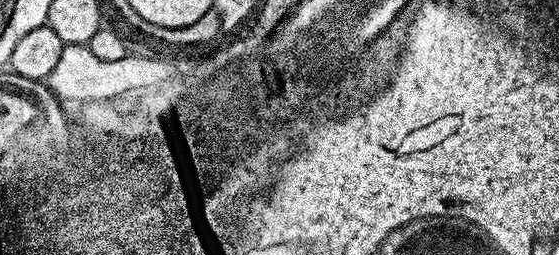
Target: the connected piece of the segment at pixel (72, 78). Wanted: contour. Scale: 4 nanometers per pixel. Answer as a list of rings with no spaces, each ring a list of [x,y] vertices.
[[[87,45],[64,46],[57,66],[46,84],[52,93],[62,101],[76,105],[85,101],[96,101],[100,96],[115,97],[117,93],[128,92],[129,89],[157,86],[167,81],[173,74],[159,59],[150,59],[147,55],[128,53],[121,61],[101,61],[91,52]]]

